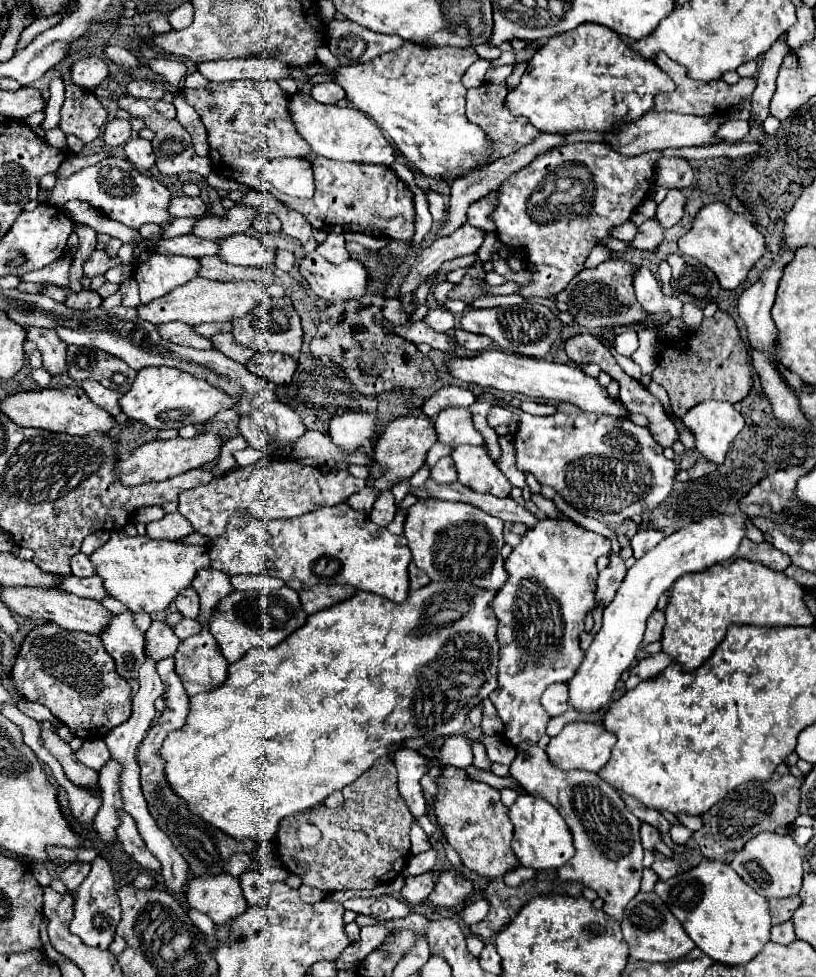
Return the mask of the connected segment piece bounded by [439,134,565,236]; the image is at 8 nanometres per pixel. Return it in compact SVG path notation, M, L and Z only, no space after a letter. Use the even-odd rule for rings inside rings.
M539 134L529 146L519 148L517 152L509 154L507 158L499 158L495 164L489 164L489 166L479 168L479 172L471 172L471 174L467 174L465 178L453 180L453 182L451 182L451 202L449 202L449 210L447 210L447 220L445 220L445 224L441 226L439 236L447 236L447 234L455 232L455 228L459 228L459 226L463 226L463 224L467 222L467 220L465 220L465 212L467 212L467 208L471 206L471 202L479 200L481 196L487 196L491 190L497 190L499 184L501 184L509 174L513 174L513 172L517 172L519 168L531 164L535 156L539 156L539 154L551 150L551 148L559 148L559 146L563 146L563 144L565 144L565 136L563 136L563 134Z

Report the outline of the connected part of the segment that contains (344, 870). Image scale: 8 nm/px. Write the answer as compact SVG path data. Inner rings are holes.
M379 758L355 782L343 788L345 804L341 808L327 808L319 804L307 812L283 818L277 832L277 856L281 866L297 874L303 884L327 892L363 890L395 880L409 858L409 832L415 822L411 810L397 790L397 772L393 758ZM299 822L311 822L321 830L321 842L313 848L301 848L295 838Z

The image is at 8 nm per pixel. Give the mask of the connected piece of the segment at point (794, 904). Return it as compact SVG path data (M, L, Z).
M799 896L791 898L771 898L769 900L769 910L773 916L773 924L781 924L791 920L793 912L799 908Z

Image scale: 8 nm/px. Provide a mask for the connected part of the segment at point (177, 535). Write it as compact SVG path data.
M165 514L165 518L147 524L147 536L149 538L171 538L171 540L183 540L189 534L193 534L191 522L181 514Z

